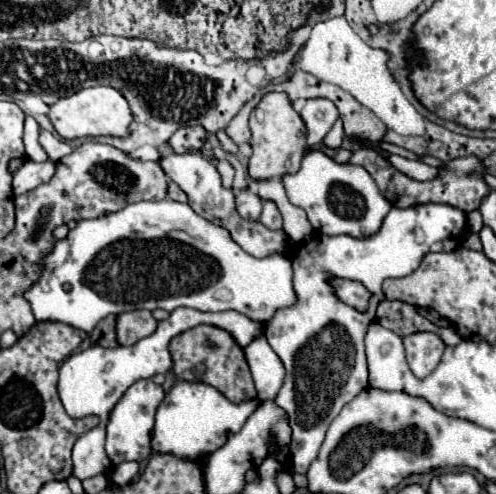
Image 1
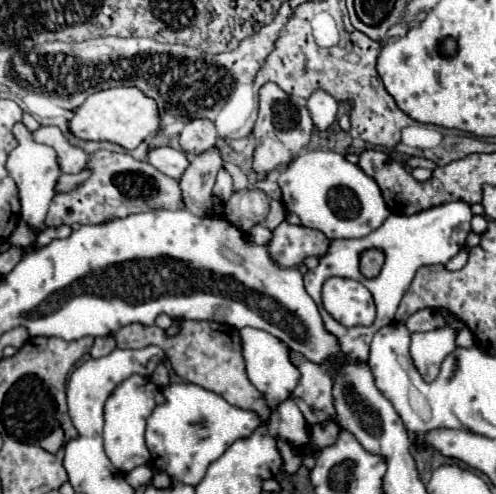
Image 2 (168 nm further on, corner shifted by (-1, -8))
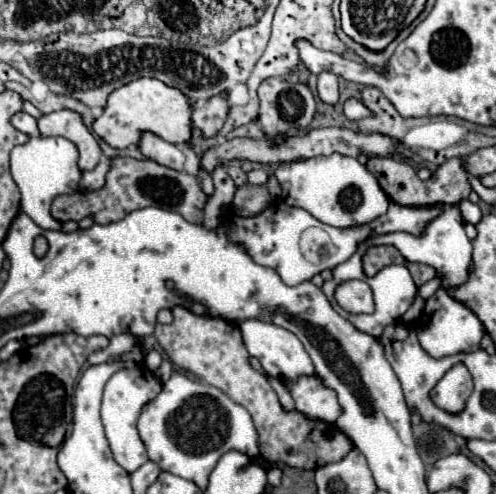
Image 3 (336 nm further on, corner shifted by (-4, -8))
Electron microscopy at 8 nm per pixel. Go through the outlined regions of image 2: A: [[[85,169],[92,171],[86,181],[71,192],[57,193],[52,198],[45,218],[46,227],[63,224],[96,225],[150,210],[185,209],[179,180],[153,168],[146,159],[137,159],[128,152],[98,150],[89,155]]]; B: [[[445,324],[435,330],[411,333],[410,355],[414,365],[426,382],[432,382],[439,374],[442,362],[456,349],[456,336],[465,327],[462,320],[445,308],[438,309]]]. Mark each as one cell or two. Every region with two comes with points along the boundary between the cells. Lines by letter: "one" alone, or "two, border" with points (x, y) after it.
A: one
B: one

